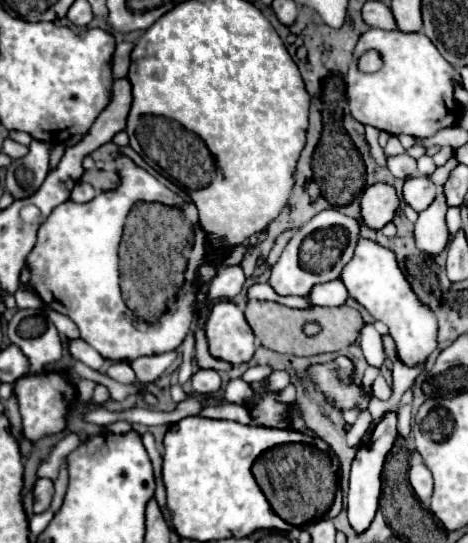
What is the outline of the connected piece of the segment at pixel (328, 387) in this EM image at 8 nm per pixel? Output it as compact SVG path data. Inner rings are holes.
M341 356L329 364L319 364L309 370L311 380L315 386L337 406L343 410L359 406L361 410L367 408L369 398L363 396L361 386L353 386L349 382L353 374L353 364L349 358Z

